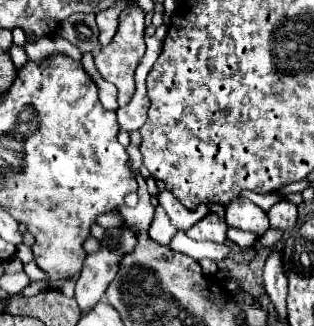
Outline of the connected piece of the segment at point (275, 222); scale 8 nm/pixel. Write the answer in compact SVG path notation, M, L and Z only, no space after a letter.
M281 200L279 204L275 204L271 210L267 210L267 218L271 228L281 228L281 230L289 230L295 226L297 222L297 206L291 204L289 200Z

